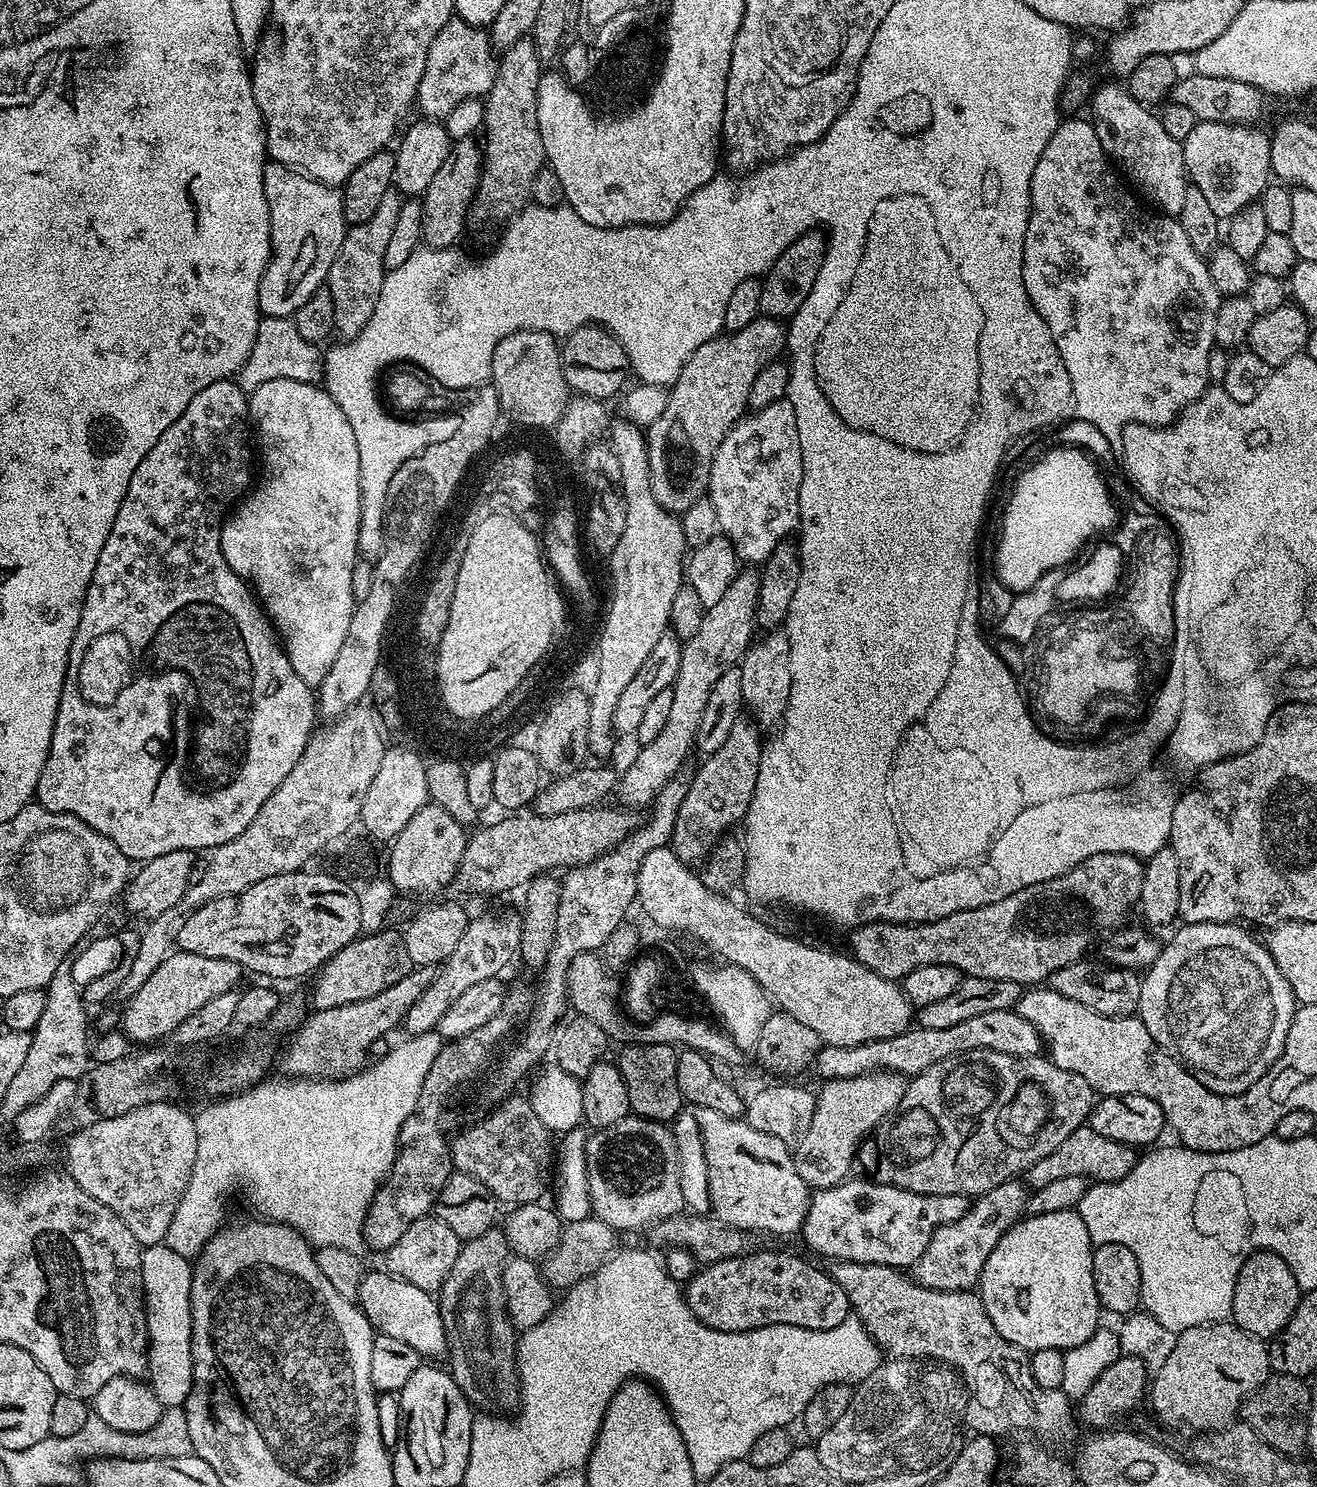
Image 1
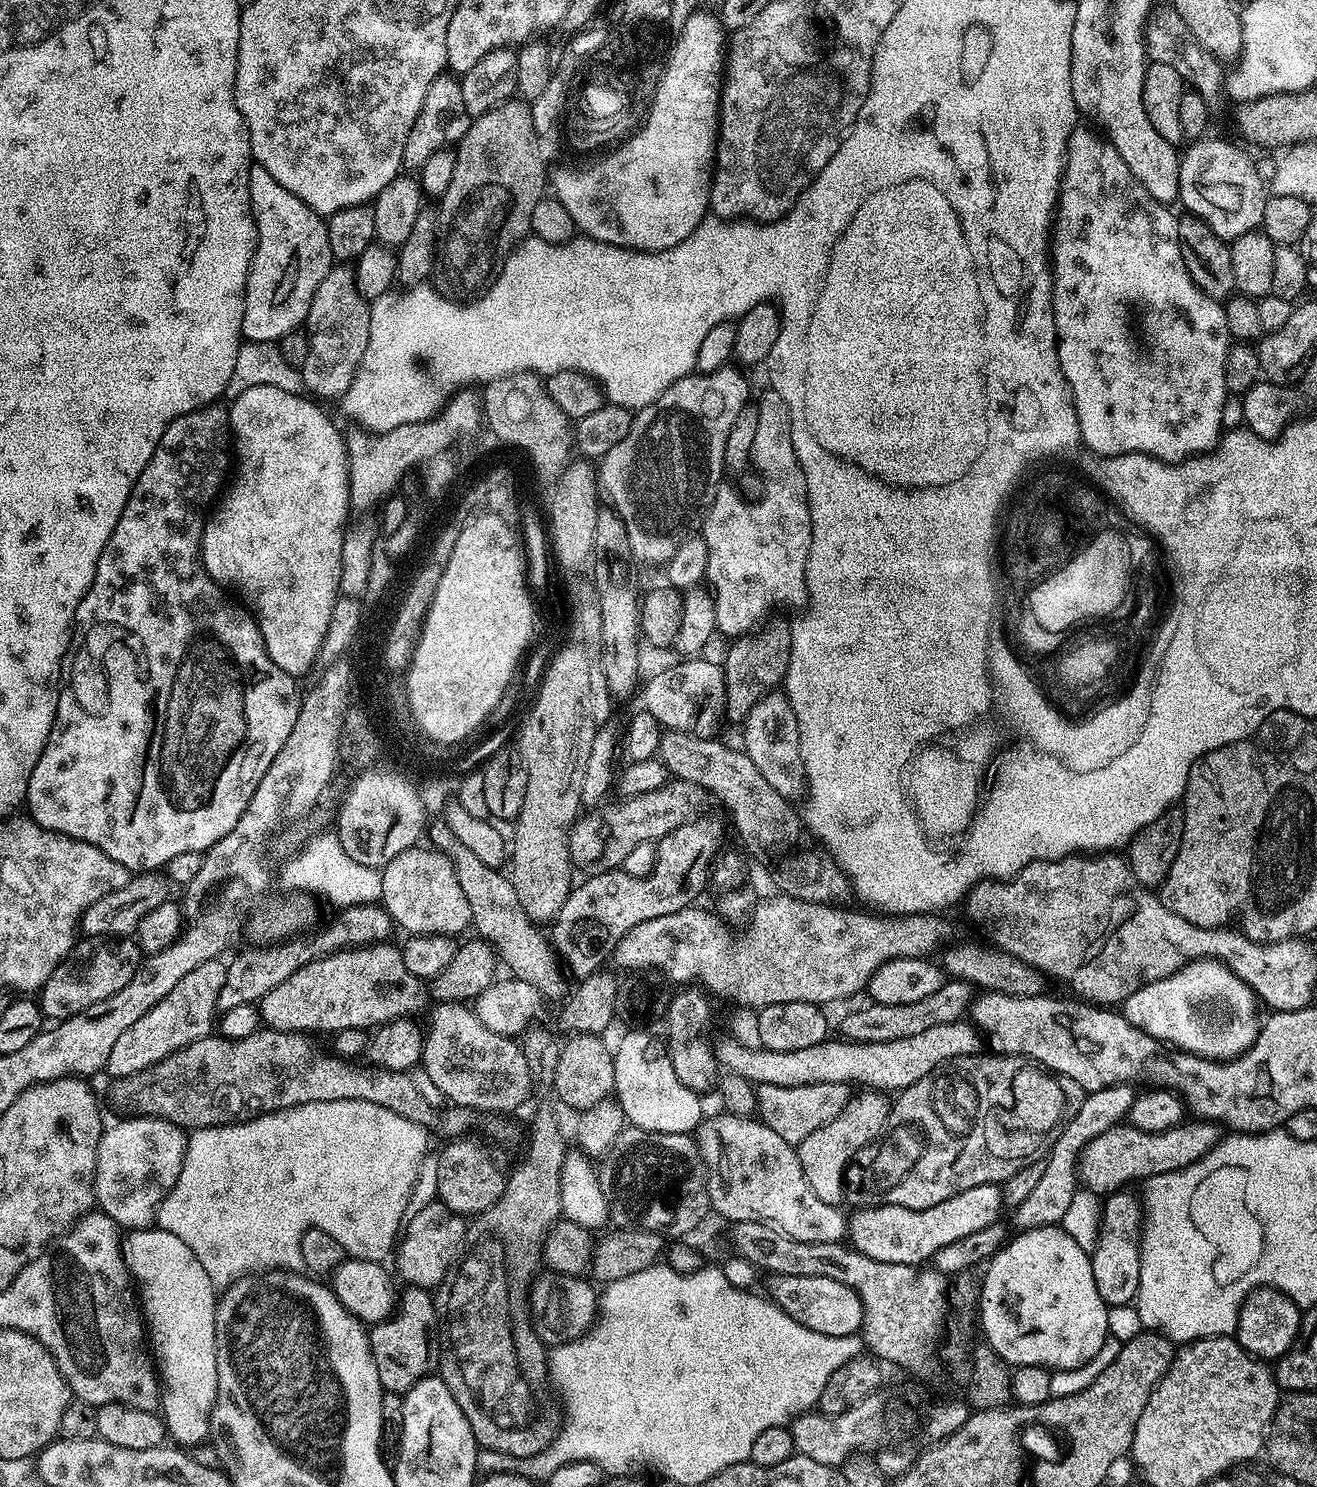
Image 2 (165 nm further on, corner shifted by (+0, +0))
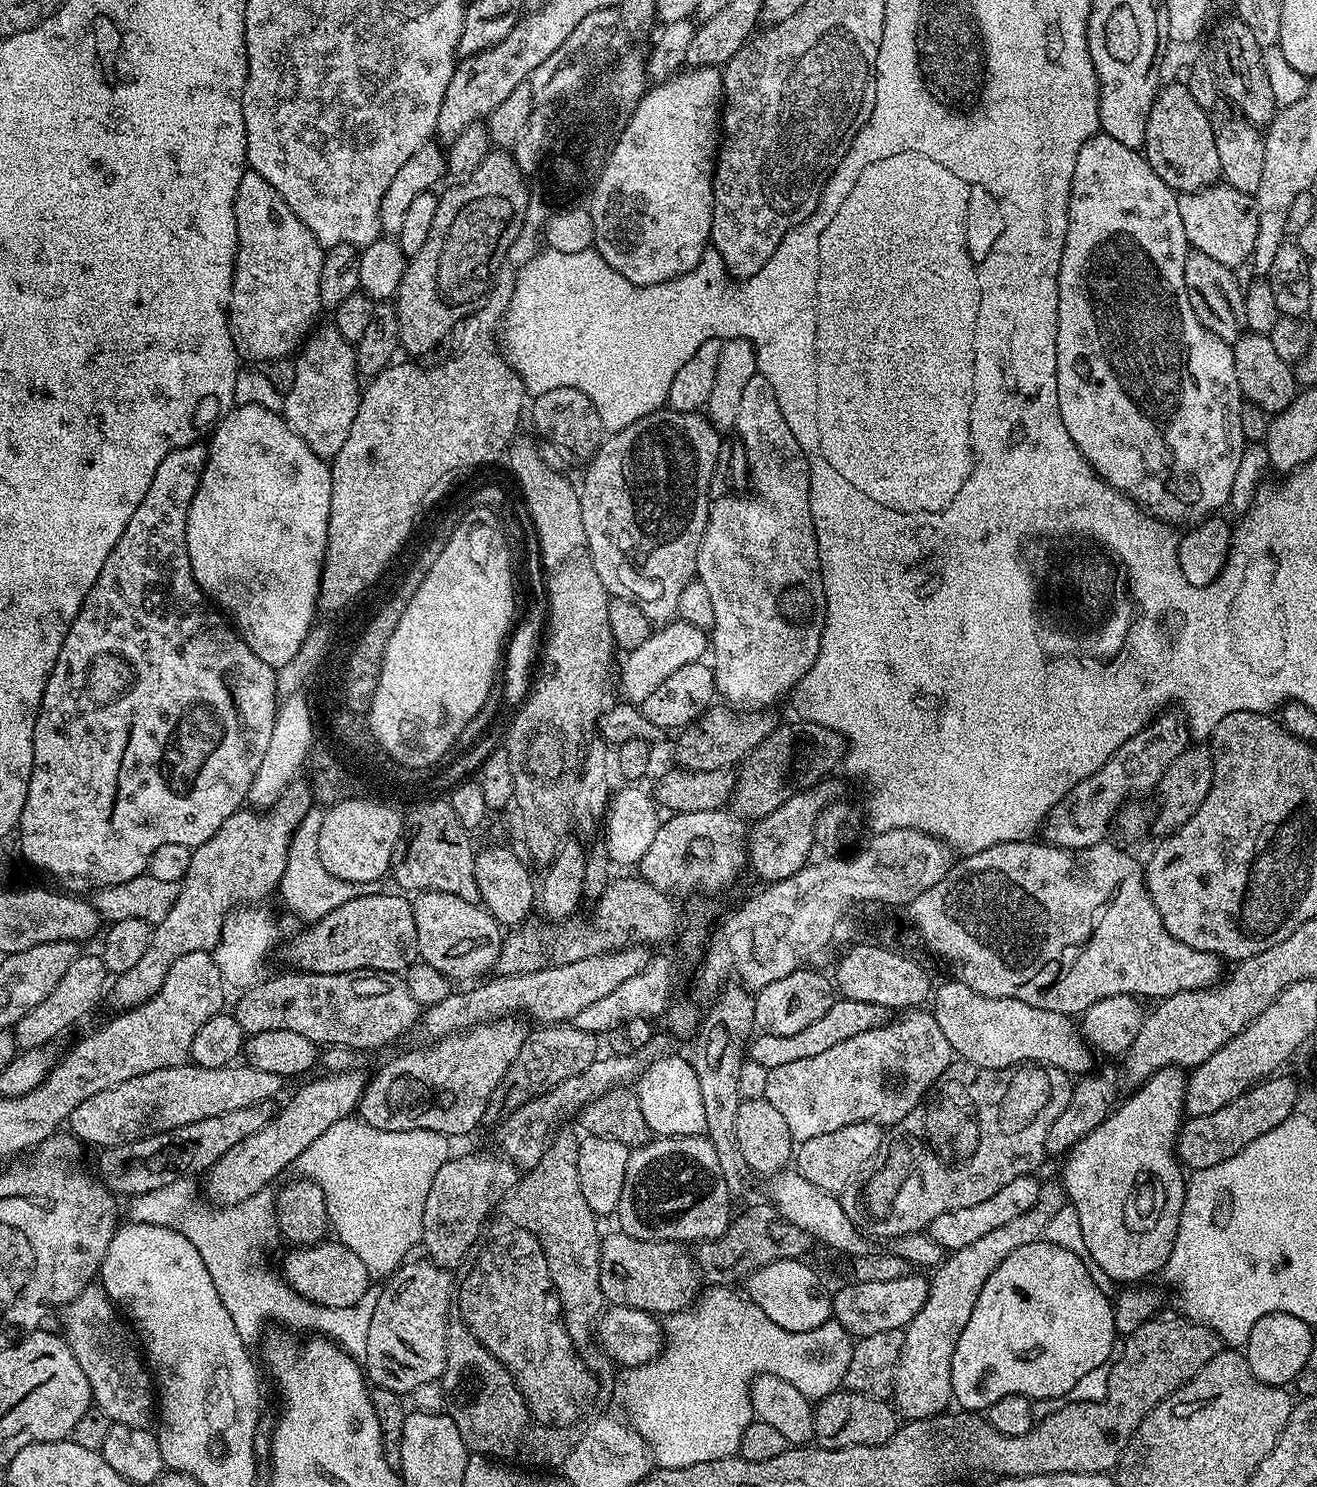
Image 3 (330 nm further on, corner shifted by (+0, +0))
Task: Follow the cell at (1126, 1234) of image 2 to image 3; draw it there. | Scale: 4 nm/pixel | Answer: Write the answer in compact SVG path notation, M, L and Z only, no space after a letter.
M1170 1067L1155 1072L1133 1091L1136 1093L1124 1105L1121 1103L1109 1114L1102 1126L1090 1130L1090 1134L1063 1157L1062 1183L1067 1203L1078 1210L1082 1222L1082 1242L1087 1259L1110 1279L1117 1280L1117 1285L1131 1286L1147 1281L1147 1276L1155 1272L1157 1275L1174 1250L1186 1187L1186 1172L1177 1156L1180 1125L1186 1119L1184 1095L1187 1085L1188 1076L1183 1068Z

